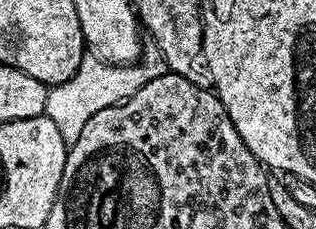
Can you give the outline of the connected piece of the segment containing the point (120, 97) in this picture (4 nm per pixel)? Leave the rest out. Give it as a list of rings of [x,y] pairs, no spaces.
[[[152,39],[142,44],[141,56],[132,65],[108,65],[98,57],[86,55],[79,63],[75,75],[67,79],[67,83],[50,88],[44,116],[53,120],[55,127],[59,127],[59,135],[63,135],[66,146],[71,146],[75,139],[79,139],[79,131],[87,127],[87,119],[91,119],[95,111],[103,111],[112,105],[122,105],[127,99],[131,99],[131,95],[135,95],[135,91],[139,91],[148,81],[166,71],[163,55]]]

